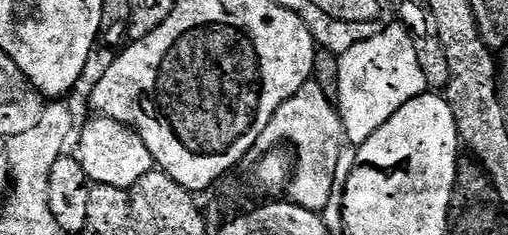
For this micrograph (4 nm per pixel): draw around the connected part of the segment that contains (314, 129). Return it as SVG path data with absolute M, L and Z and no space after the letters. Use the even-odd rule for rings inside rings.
M308 81L301 85L301 89L297 89L297 93L289 97L289 101L285 101L277 113L273 113L262 142L271 143L267 145L291 143L295 155L293 154L293 174L285 187L286 198L305 209L322 213L329 205L329 197L337 191L335 174L339 171L339 146L344 146L345 143L343 123L339 120L332 96L323 92L317 82Z

